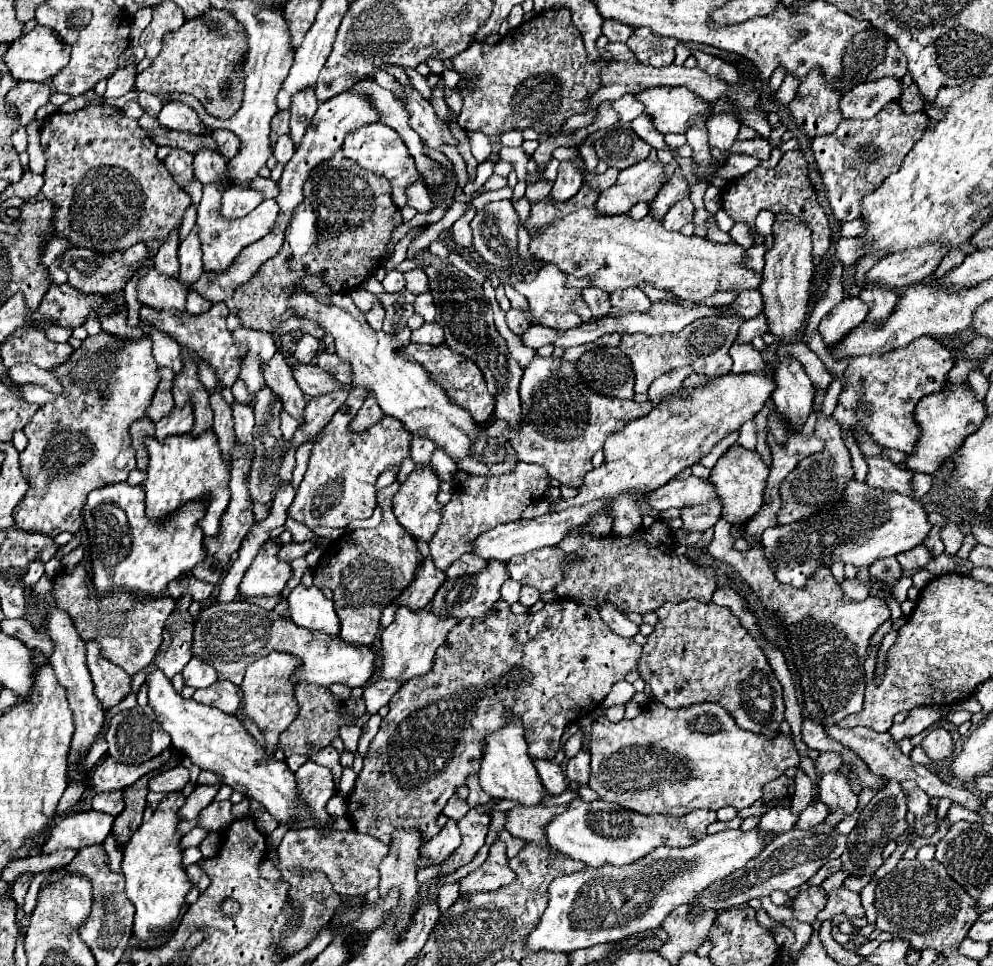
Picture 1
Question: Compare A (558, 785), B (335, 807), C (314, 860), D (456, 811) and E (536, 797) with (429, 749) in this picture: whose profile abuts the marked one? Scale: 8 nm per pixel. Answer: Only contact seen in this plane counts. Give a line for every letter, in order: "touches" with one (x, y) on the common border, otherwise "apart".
A: touches (543, 758)
B: touches (345, 806)
C: touches (370, 834)
D: touches (447, 800)
E: touches (496, 732)

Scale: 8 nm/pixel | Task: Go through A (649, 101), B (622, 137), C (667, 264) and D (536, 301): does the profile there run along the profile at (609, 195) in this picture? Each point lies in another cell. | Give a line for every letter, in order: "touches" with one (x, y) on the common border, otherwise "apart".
A: apart
B: touches (633, 164)
C: touches (602, 213)
D: apart

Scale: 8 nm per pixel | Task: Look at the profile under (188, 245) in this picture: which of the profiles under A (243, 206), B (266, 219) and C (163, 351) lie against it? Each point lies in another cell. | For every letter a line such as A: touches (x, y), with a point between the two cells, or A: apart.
A: apart
B: touches (200, 247)
C: apart

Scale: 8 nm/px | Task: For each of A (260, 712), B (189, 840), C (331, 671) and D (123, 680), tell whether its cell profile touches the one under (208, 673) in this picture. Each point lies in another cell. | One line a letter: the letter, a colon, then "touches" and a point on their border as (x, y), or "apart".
A: apart
B: apart
C: touches (209, 663)
D: apart

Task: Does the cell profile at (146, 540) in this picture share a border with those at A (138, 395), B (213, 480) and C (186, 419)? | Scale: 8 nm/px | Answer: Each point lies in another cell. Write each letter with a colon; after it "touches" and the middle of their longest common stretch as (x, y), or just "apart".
A: touches (89, 492)
B: touches (200, 519)
C: apart

